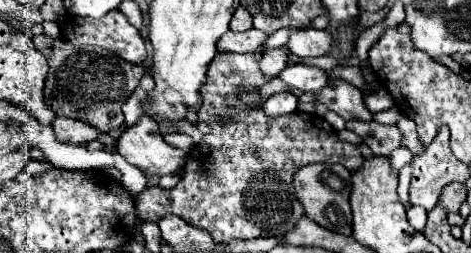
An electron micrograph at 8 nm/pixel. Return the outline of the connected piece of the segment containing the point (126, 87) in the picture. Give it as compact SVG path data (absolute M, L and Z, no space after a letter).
M47 35L33 37L33 45L49 61L49 73L45 79L45 105L55 111L55 115L79 119L91 123L93 127L109 133L123 125L121 105L139 85L141 77L149 71L145 63L129 65L113 51L101 47L75 47L65 39L49 39Z

